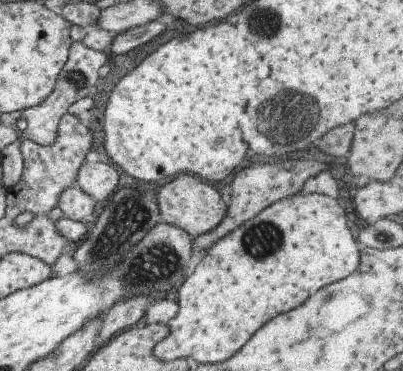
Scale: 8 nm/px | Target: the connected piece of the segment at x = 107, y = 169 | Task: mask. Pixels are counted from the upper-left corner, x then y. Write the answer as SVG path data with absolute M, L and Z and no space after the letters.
M82 160L82 166L78 166L77 182L80 190L86 192L90 196L94 203L106 202L110 198L110 194L118 188L118 174L114 170L114 166L110 164L104 164L104 162L94 162L94 164L84 164Z

